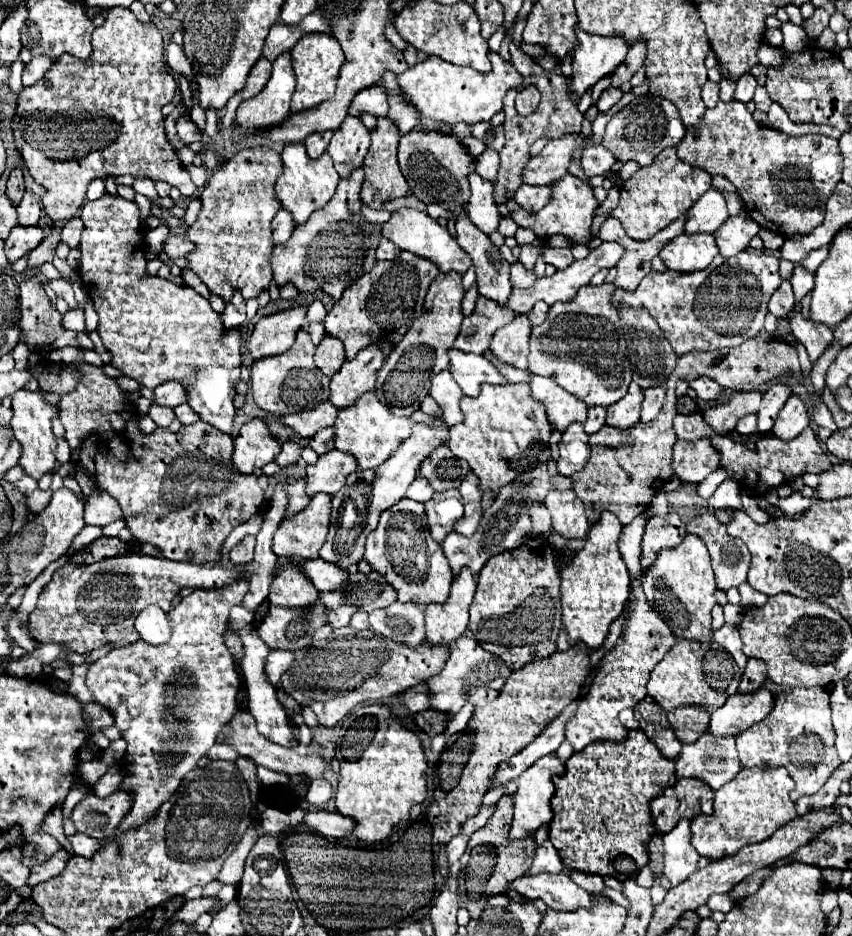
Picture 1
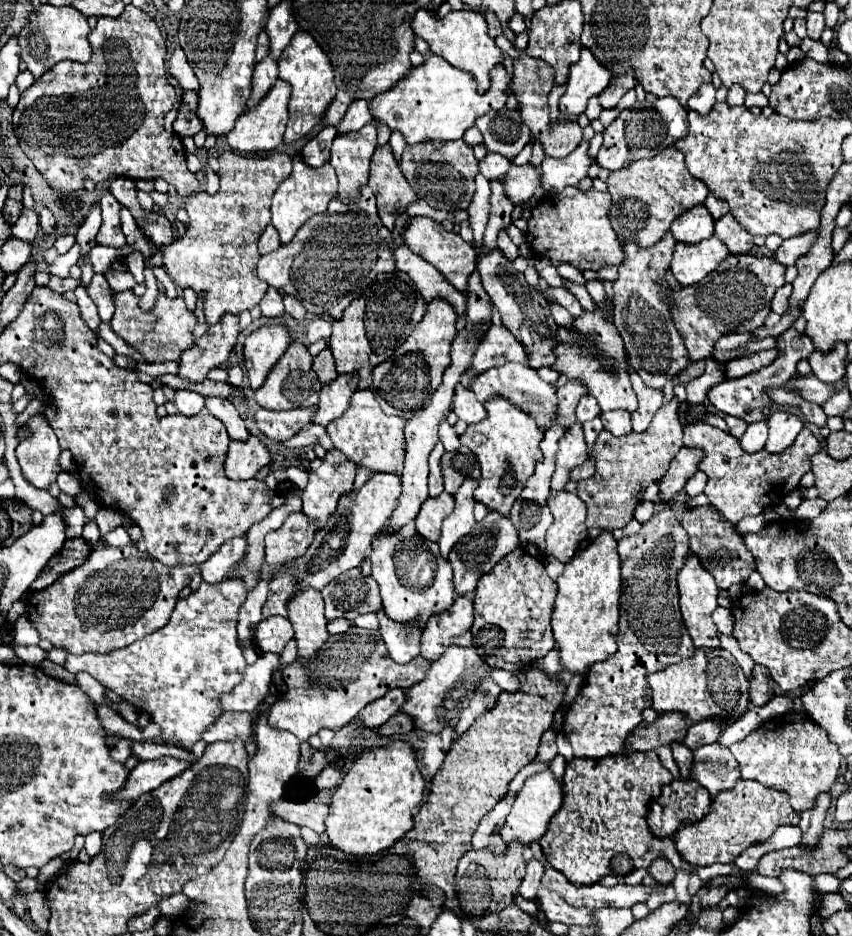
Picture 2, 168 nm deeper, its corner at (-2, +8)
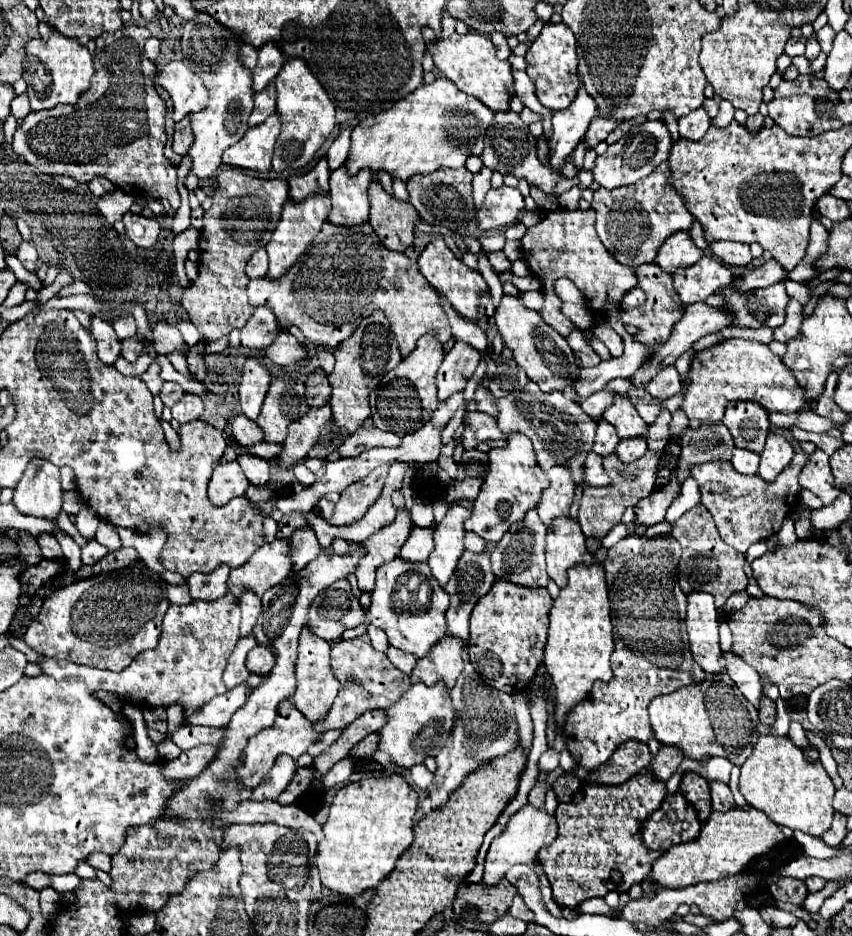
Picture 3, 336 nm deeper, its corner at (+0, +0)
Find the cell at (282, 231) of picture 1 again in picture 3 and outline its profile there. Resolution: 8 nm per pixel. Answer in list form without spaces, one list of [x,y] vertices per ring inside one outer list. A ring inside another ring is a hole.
[[[258,248],[252,254],[252,258],[246,264],[246,272],[248,272],[248,278],[264,278],[266,276],[266,272],[268,272],[268,256],[266,256],[264,248]]]

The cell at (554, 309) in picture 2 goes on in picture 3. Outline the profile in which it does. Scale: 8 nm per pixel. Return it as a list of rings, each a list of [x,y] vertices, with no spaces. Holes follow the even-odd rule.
[[[574,330],[574,332],[568,336],[568,344],[570,344],[570,348],[574,350],[576,358],[582,362],[582,366],[590,368],[590,366],[598,366],[598,364],[600,364],[598,354],[596,354],[596,352],[592,350],[592,346],[584,340],[584,336],[582,336],[580,330]]]

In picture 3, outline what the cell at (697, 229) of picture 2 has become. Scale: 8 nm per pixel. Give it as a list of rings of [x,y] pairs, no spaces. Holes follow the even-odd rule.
[[[676,232],[676,234],[672,234],[672,238],[668,238],[668,242],[664,242],[664,246],[660,246],[654,262],[664,272],[674,274],[676,268],[686,268],[686,266],[696,264],[702,258],[702,254],[704,252],[700,252],[694,246],[688,232]]]

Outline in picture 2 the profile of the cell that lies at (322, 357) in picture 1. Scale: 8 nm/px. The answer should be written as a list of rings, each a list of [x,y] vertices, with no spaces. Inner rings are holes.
[[[324,348],[324,350],[314,358],[312,368],[314,368],[314,372],[318,374],[318,378],[320,378],[322,384],[328,384],[328,382],[332,382],[332,380],[338,376],[338,370],[334,370],[334,356],[332,356],[332,350],[330,350],[330,348]]]

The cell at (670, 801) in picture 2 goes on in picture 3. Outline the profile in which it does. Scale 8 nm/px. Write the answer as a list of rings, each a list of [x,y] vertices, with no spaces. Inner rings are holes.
[[[668,794],[662,806],[644,822],[642,842],[648,850],[668,850],[682,842],[692,842],[700,832],[694,806],[682,794]]]

